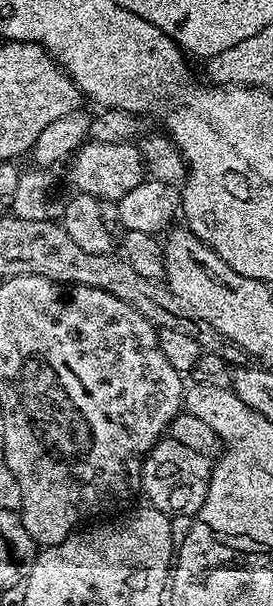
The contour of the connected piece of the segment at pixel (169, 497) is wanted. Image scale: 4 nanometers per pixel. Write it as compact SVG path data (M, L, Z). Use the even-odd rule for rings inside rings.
M163 439L154 446L142 462L141 492L151 506L167 515L193 518L200 511L210 486L211 458L192 451L189 447L171 439Z

